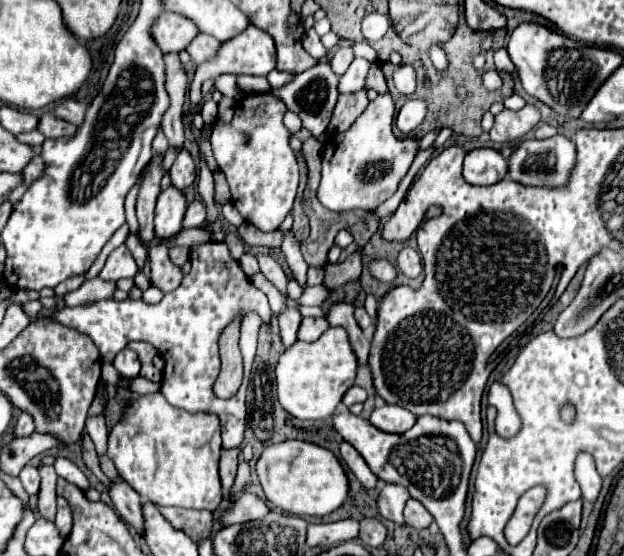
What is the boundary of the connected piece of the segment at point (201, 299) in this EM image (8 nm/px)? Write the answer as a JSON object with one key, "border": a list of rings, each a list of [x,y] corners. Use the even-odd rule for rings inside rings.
{"border":[[[210,241],[210,243],[196,245],[196,247],[192,247],[192,251],[190,251],[190,261],[192,261],[192,269],[190,269],[190,273],[182,279],[182,283],[178,285],[178,289],[174,289],[174,291],[166,293],[166,295],[162,297],[162,301],[160,301],[160,303],[156,303],[156,305],[144,303],[142,299],[140,299],[140,301],[130,301],[130,299],[124,299],[124,301],[114,301],[114,299],[106,299],[106,301],[98,301],[98,303],[92,303],[92,305],[80,305],[80,307],[64,307],[64,309],[56,309],[56,311],[50,315],[50,319],[54,319],[54,321],[58,321],[58,323],[62,323],[62,325],[66,325],[66,327],[72,327],[72,329],[82,331],[84,335],[88,335],[88,337],[90,337],[90,339],[98,345],[98,351],[100,351],[100,357],[102,357],[102,361],[104,361],[104,363],[112,363],[112,361],[114,361],[114,357],[116,357],[116,355],[124,349],[124,345],[126,345],[128,341],[146,341],[146,343],[150,343],[150,345],[158,351],[158,355],[162,355],[162,357],[164,357],[164,361],[166,361],[166,367],[164,367],[164,379],[162,379],[162,389],[160,389],[160,391],[162,391],[162,395],[164,395],[164,397],[166,397],[166,399],[168,399],[174,407],[178,407],[178,409],[186,409],[186,411],[190,411],[190,413],[198,413],[198,411],[200,411],[200,413],[216,413],[216,415],[220,417],[220,427],[222,427],[222,449],[232,449],[232,447],[240,447],[240,443],[242,443],[242,439],[244,439],[244,429],[246,429],[246,403],[244,403],[244,395],[246,395],[246,387],[248,387],[248,381],[250,381],[252,361],[254,361],[254,355],[256,355],[258,329],[260,329],[262,321],[264,321],[264,323],[268,323],[268,321],[270,321],[272,311],[270,311],[270,307],[268,307],[268,299],[266,299],[266,295],[264,295],[262,291],[258,291],[258,289],[250,283],[250,279],[246,277],[246,273],[244,273],[244,271],[242,271],[242,267],[238,265],[238,261],[230,257],[226,243],[214,243],[214,241]],[[240,309],[242,309],[244,313],[248,313],[248,311],[258,311],[258,313],[260,313],[260,317],[262,317],[262,321],[260,321],[260,317],[258,317],[256,313],[248,313],[248,317],[243,319],[240,329],[239,347],[242,358],[244,357],[244,383],[240,385],[240,389],[238,389],[238,393],[236,393],[234,397],[230,397],[230,399],[218,399],[218,397],[212,393],[212,385],[214,385],[214,381],[216,381],[216,377],[218,377],[218,373],[220,373],[220,357],[218,357],[218,343],[216,343],[216,337],[218,337],[218,335],[220,335],[220,331],[222,331],[222,329],[230,323],[230,319],[234,319],[234,315],[236,315]]]}

